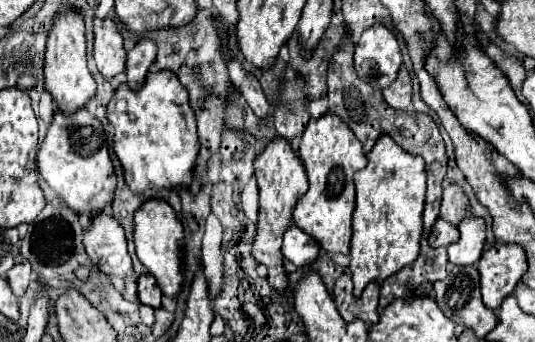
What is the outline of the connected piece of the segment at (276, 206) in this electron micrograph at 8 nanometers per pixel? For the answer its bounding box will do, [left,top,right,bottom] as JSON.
[253,138,307,292]

